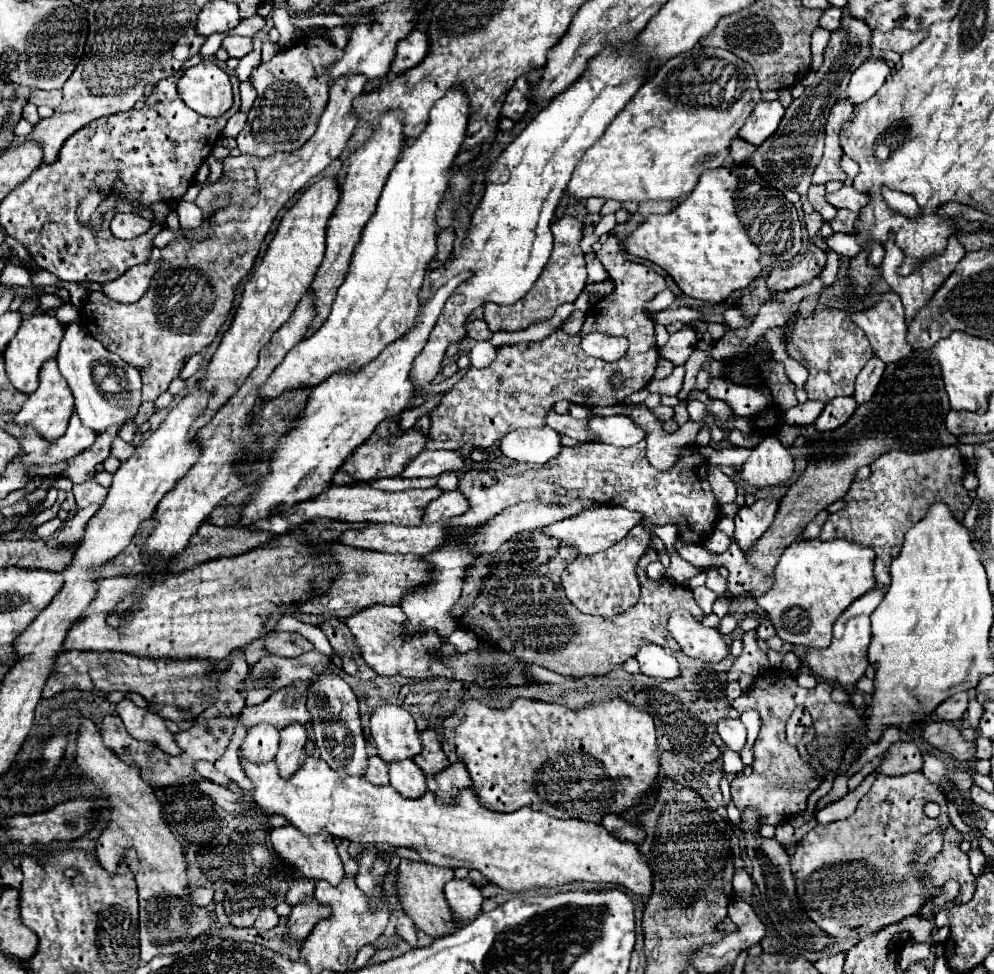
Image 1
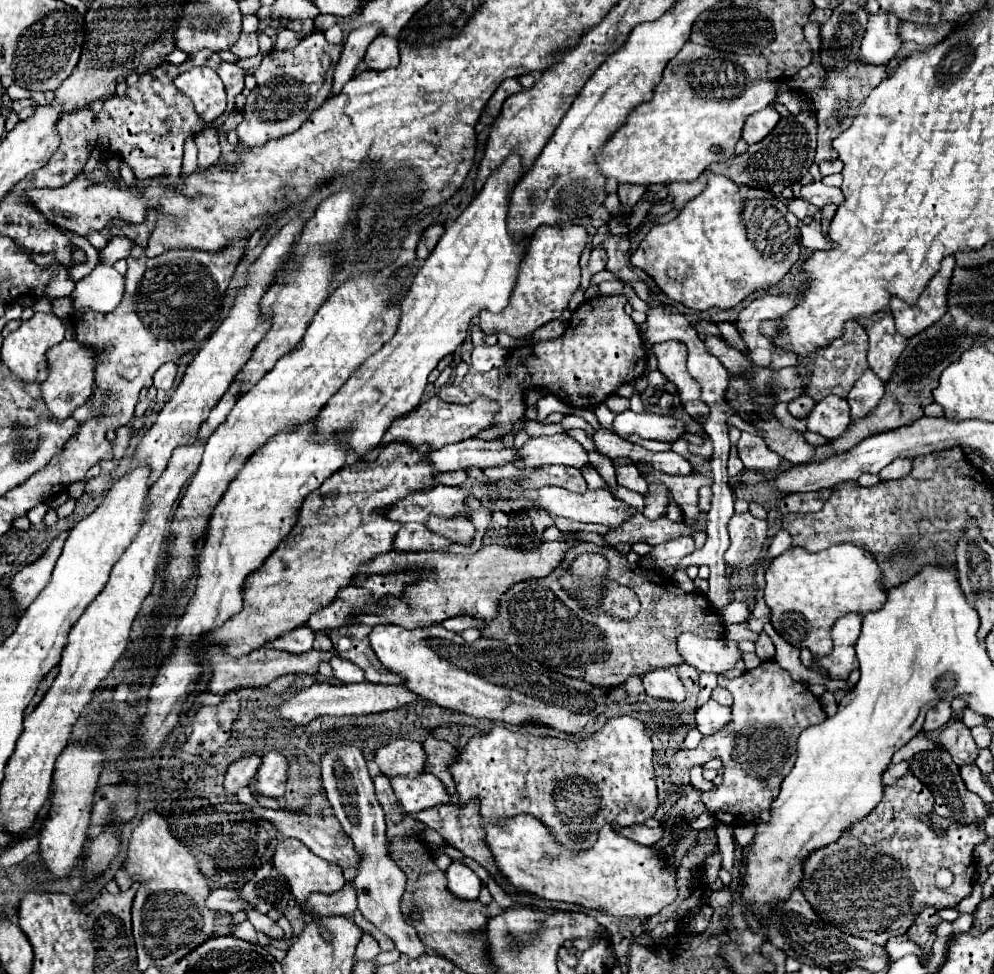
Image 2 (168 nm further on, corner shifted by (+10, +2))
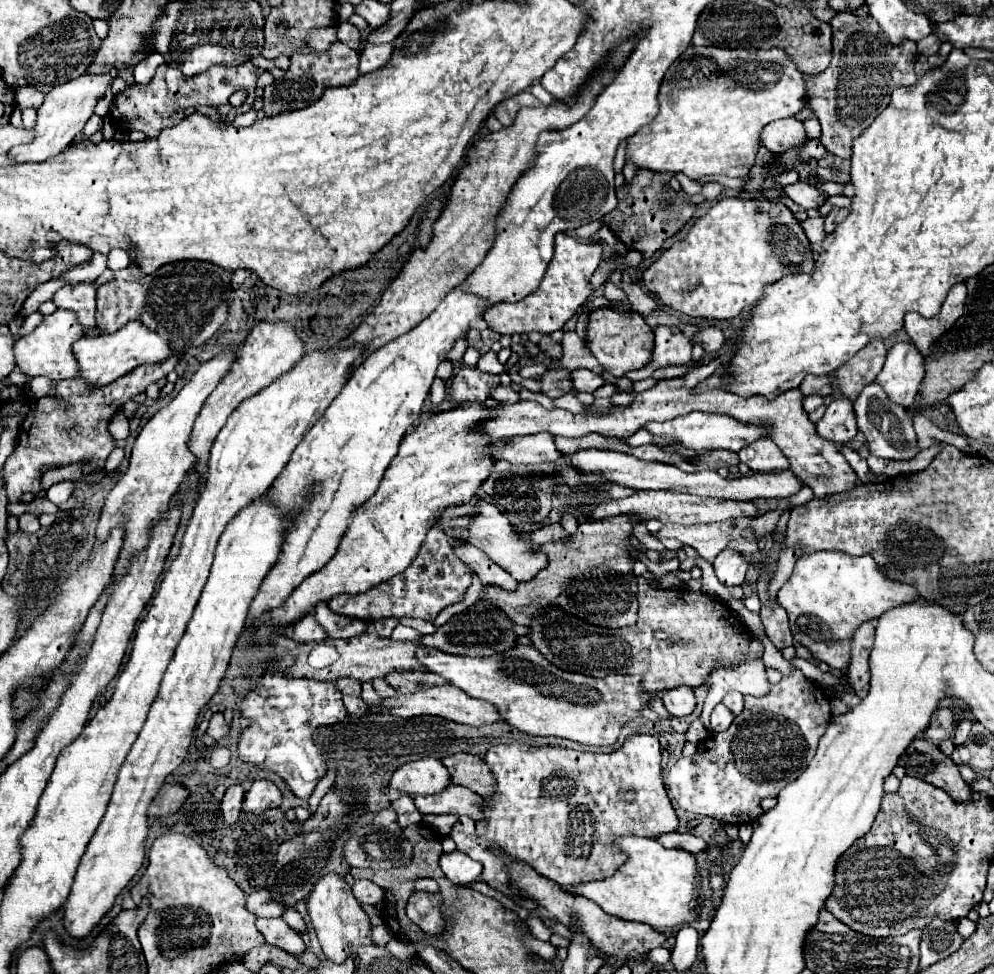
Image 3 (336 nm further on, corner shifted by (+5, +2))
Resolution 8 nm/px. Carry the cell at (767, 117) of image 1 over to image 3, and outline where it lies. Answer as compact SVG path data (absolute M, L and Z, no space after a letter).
M795 117L777 119L775 123L769 123L761 131L761 145L773 153L787 151L789 147L805 143L805 139L807 139L807 135L805 135L803 123L797 121Z

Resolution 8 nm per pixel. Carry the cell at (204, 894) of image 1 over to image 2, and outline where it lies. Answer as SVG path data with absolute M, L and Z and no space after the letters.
M214 889L212 895L208 897L206 905L210 909L224 909L230 915L234 915L238 911L250 911L250 909L254 909L248 901L240 899L238 891L230 891L230 889Z

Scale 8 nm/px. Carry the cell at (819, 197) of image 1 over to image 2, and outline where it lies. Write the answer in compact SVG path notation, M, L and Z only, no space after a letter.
M792 199L792 201L788 201L788 211L794 213L798 219L804 219L804 217L814 217L818 209L812 207L812 203L808 203L804 199Z

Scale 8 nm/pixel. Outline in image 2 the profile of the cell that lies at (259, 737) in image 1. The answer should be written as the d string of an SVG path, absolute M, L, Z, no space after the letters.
M248 755L248 757L242 757L240 761L232 763L226 773L226 779L224 779L226 795L236 795L238 789L246 787L252 781L252 777L256 775L258 765L260 765L260 757L256 757L256 755Z

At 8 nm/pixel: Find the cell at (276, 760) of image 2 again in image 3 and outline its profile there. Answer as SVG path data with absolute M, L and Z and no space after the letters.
M257 779L247 789L247 795L245 795L245 801L243 801L243 811L261 813L265 809L279 807L281 801L283 801L283 795L281 795L281 791L277 789L277 785L273 781Z

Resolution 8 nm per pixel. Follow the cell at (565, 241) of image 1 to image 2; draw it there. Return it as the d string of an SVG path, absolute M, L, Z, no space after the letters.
M580 225L572 227L538 227L530 247L520 263L518 283L512 291L508 307L500 313L480 311L480 329L486 335L506 333L514 339L526 337L534 333L538 327L550 323L552 319L560 319L564 309L568 307L572 295L580 287L580 265L578 259L588 245L588 233Z

